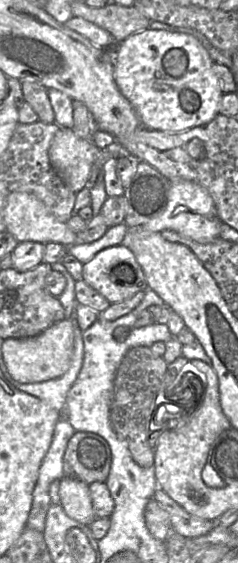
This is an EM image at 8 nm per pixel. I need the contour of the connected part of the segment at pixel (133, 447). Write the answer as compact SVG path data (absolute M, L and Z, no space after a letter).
M149 347L131 348L123 357L115 375L110 405L110 424L117 436L124 440L133 460L143 468L154 466L154 450L148 444L148 430L154 402L164 380L168 364Z

